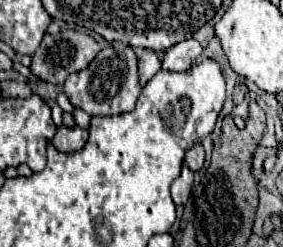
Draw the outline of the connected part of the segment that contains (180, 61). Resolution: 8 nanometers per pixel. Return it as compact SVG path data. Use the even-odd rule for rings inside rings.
M194 38L174 44L162 56L162 70L168 70L168 72L188 70L192 66L192 62L200 56L200 52L202 52L202 46Z

